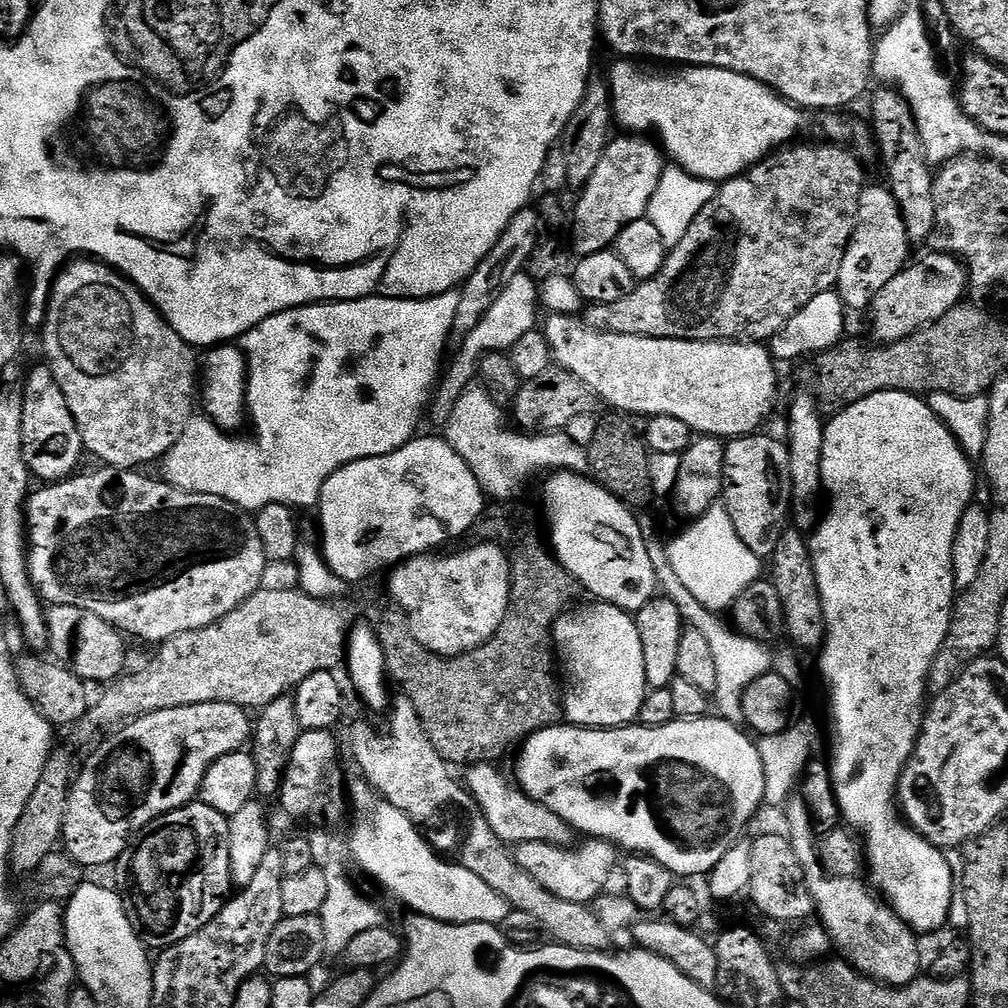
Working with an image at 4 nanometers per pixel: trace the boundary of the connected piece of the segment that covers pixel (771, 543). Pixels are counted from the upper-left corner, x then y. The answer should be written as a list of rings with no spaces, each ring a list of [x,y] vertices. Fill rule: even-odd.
[[[760,435],[737,436],[727,441],[722,503],[730,514],[730,522],[734,522],[734,530],[738,530],[738,538],[756,556],[770,558],[778,546],[778,538],[782,538],[790,524],[790,454],[783,439]]]

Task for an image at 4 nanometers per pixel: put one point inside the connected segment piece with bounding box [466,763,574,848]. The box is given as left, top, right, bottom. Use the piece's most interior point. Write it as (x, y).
(517, 819)

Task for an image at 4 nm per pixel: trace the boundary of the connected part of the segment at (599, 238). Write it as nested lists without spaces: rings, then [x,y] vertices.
[[[620,134],[608,141],[606,150],[602,154],[602,162],[598,162],[590,182],[579,193],[580,201],[576,204],[576,212],[570,216],[570,244],[576,247],[576,256],[590,256],[611,249],[616,243],[618,234],[630,222],[645,219],[650,198],[654,198],[654,190],[658,190],[658,182],[662,178],[666,167],[666,156],[659,143],[645,138],[640,134]]]

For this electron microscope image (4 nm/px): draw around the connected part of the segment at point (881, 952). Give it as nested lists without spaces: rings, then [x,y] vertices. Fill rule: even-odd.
[[[789,799],[786,811],[788,811],[788,824],[792,827],[790,839],[794,846],[794,854],[798,854],[798,862],[804,871],[806,886],[810,886],[810,894],[816,903],[815,915],[818,920],[820,916],[821,921],[819,920],[819,923],[828,933],[831,947],[836,952],[837,950],[840,951],[837,953],[847,960],[856,971],[872,980],[877,980],[879,984],[891,984],[893,988],[903,988],[905,984],[918,979],[922,969],[920,969],[920,944],[916,941],[919,940],[917,933],[913,932],[907,924],[903,924],[887,903],[867,883],[864,885],[860,878],[829,874],[825,870],[824,865],[820,862],[818,840],[812,831],[812,820],[808,817],[808,808],[803,799]]]

